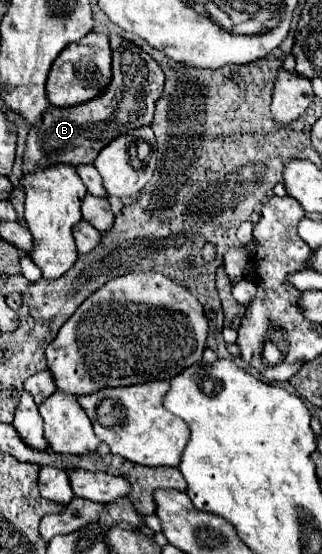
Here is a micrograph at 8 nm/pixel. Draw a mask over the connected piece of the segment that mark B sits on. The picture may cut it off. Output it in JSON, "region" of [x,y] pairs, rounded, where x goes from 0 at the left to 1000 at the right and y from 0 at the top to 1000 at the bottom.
{"region":[[[339,65],[339,72],[351,90],[351,144],[339,159],[314,170],[314,177],[227,195],[146,191],[127,231],[90,235],[71,278],[71,314],[96,314],[109,300],[283,296],[345,253],[475,220],[481,184],[506,166],[506,130],[494,116],[432,83],[394,76],[376,65]]]}

